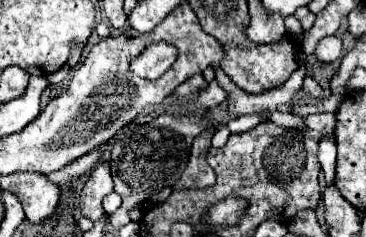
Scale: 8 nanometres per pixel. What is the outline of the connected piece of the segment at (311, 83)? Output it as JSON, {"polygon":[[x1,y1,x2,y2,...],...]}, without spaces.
{"polygon":[[305,77,303,81,302,91,305,95,313,97,317,100,323,100,324,91,315,80,310,80,310,77]]}

